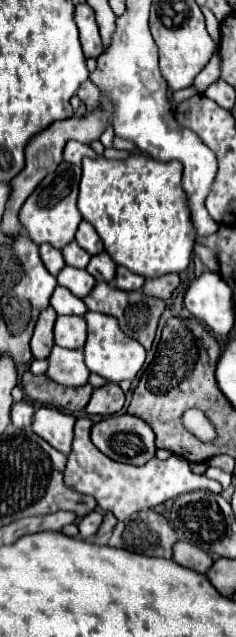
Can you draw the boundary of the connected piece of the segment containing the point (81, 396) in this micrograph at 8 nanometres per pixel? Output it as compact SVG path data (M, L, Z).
M31 371L23 373L21 385L23 385L25 395L31 401L43 403L43 405L49 405L73 415L81 413L87 407L93 393L93 387L89 383L81 387L67 387L49 379L47 375L33 375Z

